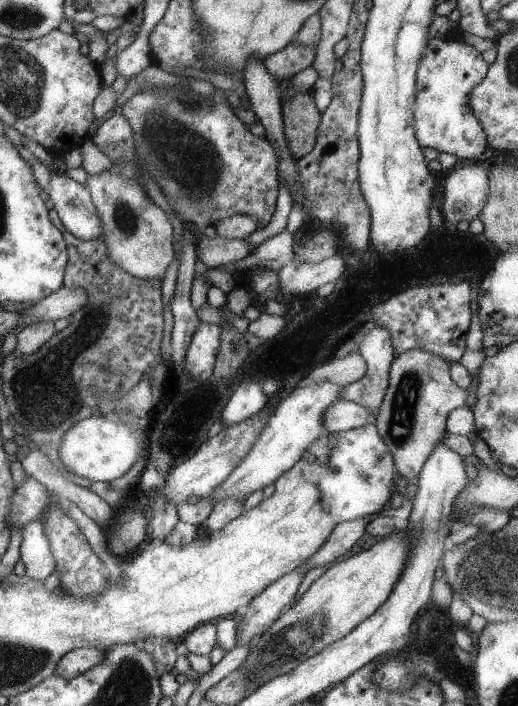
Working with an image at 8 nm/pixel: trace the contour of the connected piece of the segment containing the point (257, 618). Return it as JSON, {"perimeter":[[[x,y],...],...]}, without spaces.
{"perimeter":[[[307,561],[268,584],[249,601],[240,623],[236,624],[235,647],[249,644],[253,636],[259,636],[281,614],[283,606],[293,602],[297,586],[309,570]]]}

